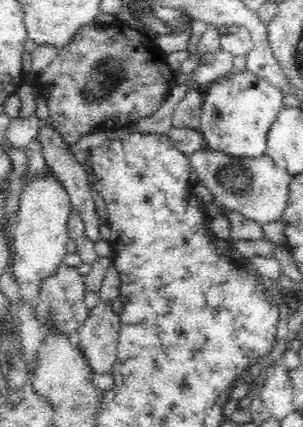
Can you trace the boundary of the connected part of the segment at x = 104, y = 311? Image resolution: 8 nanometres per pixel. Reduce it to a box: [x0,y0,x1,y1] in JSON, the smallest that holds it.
[78,300,121,374]

